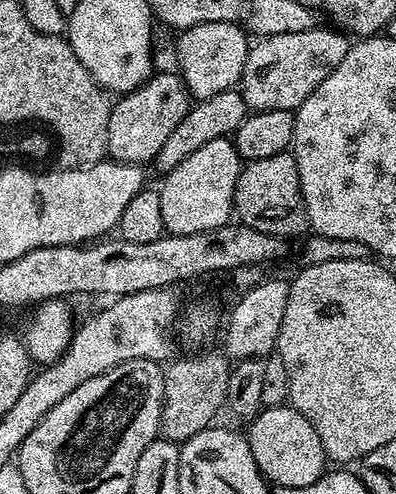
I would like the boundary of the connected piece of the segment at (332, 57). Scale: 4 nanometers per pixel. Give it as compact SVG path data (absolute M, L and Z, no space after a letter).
M314 27L295 31L291 35L262 37L250 48L247 63L241 72L239 92L241 100L253 111L287 109L295 111L343 63L351 44L350 38L336 28Z

